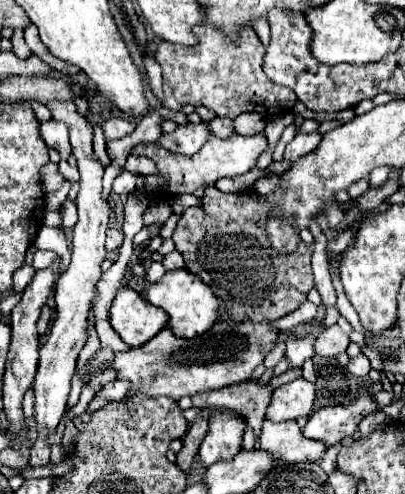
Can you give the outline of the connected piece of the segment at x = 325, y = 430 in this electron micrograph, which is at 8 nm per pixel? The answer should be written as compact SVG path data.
M362 396L348 406L326 406L316 410L302 428L304 438L320 440L326 446L338 444L346 436L354 436L364 416L376 412L370 396Z

